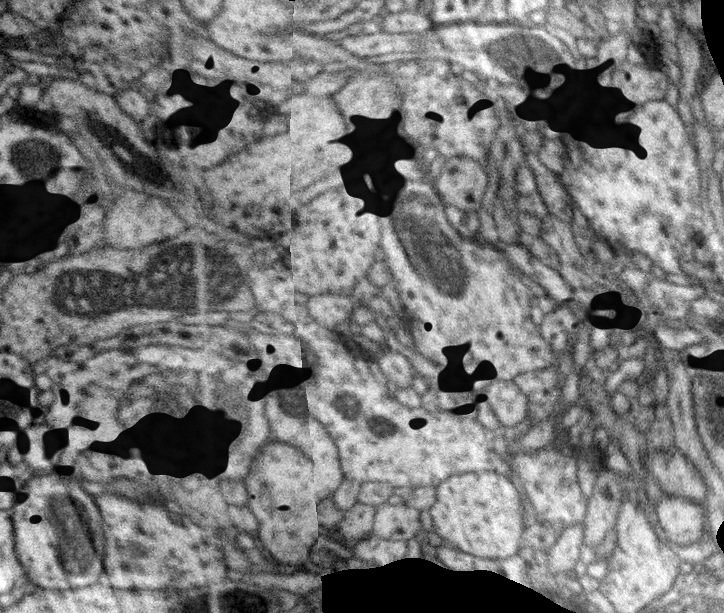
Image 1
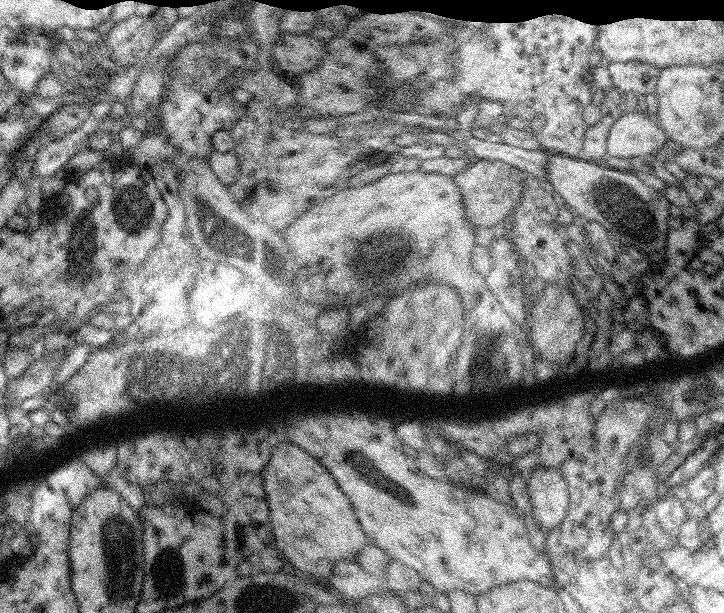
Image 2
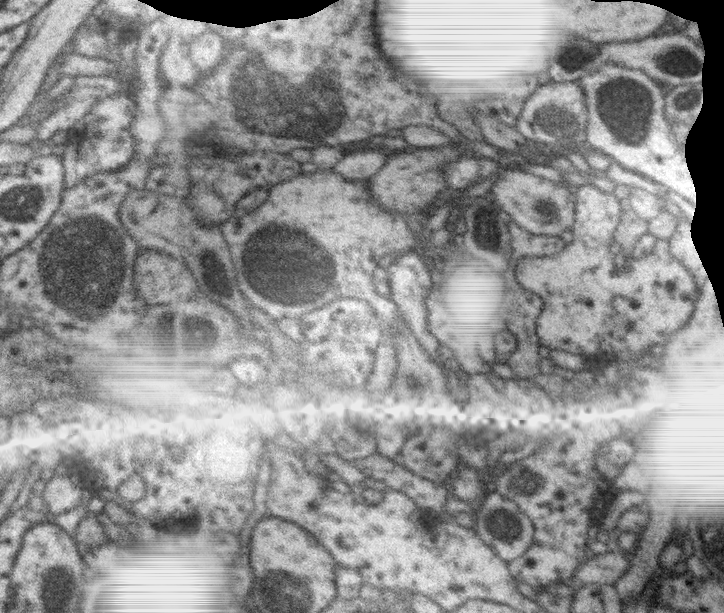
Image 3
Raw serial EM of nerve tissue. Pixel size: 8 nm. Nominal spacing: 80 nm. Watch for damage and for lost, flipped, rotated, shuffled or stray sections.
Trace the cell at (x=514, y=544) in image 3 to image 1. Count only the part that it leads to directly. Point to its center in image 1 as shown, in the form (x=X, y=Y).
(x=512, y=408)

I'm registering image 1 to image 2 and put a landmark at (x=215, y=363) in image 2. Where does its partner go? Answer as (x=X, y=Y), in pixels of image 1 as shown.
(x=155, y=277)

